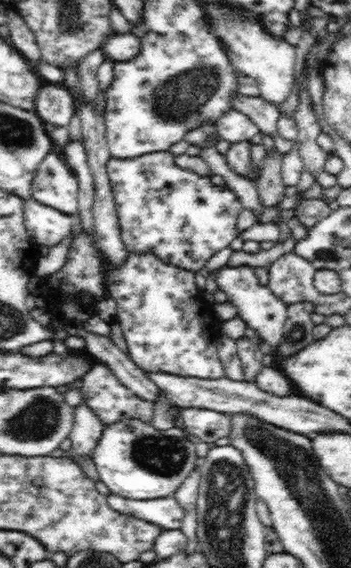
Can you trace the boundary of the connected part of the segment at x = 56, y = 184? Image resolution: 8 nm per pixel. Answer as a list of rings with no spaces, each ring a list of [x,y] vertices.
[[[49,153],[37,167],[31,196],[63,214],[77,215],[78,183],[76,175],[55,153]]]

